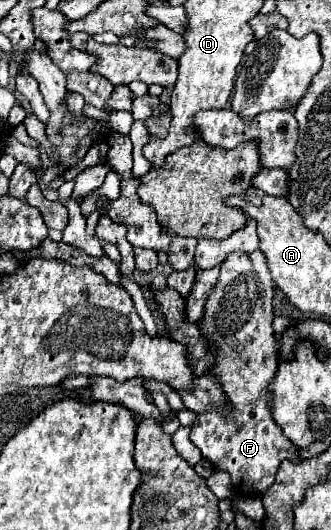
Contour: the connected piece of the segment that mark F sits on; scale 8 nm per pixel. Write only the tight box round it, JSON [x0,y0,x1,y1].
[191,250,299,494]

